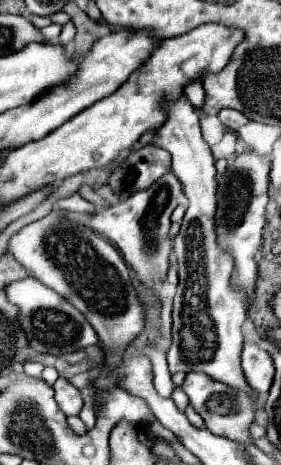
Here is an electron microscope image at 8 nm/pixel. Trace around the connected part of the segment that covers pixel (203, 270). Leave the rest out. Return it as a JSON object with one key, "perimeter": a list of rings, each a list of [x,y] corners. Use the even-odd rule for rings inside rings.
{"perimeter":[[[183,96],[167,106],[167,122],[155,132],[155,146],[165,148],[173,156],[173,174],[183,184],[189,208],[185,212],[179,234],[175,236],[175,254],[179,262],[179,286],[173,306],[173,338],[167,352],[169,372],[205,372],[207,376],[245,390],[253,396],[241,374],[241,326],[247,318],[247,296],[233,290],[231,272],[233,258],[217,244],[215,236],[215,160],[209,144],[201,136],[199,114]]]}

